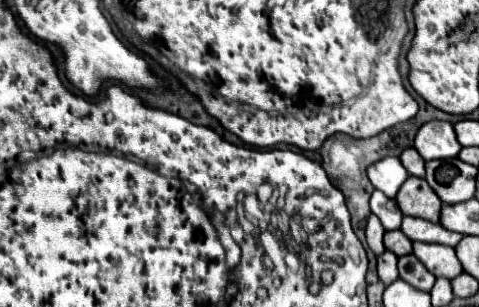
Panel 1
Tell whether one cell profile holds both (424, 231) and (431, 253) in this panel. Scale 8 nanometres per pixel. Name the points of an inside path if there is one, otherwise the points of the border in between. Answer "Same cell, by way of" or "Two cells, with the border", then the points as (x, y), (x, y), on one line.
Two cells, with the border (413, 243), (418, 241), (425, 243), (441, 244), (444, 246), (451, 246), (452, 248), (454, 248)

